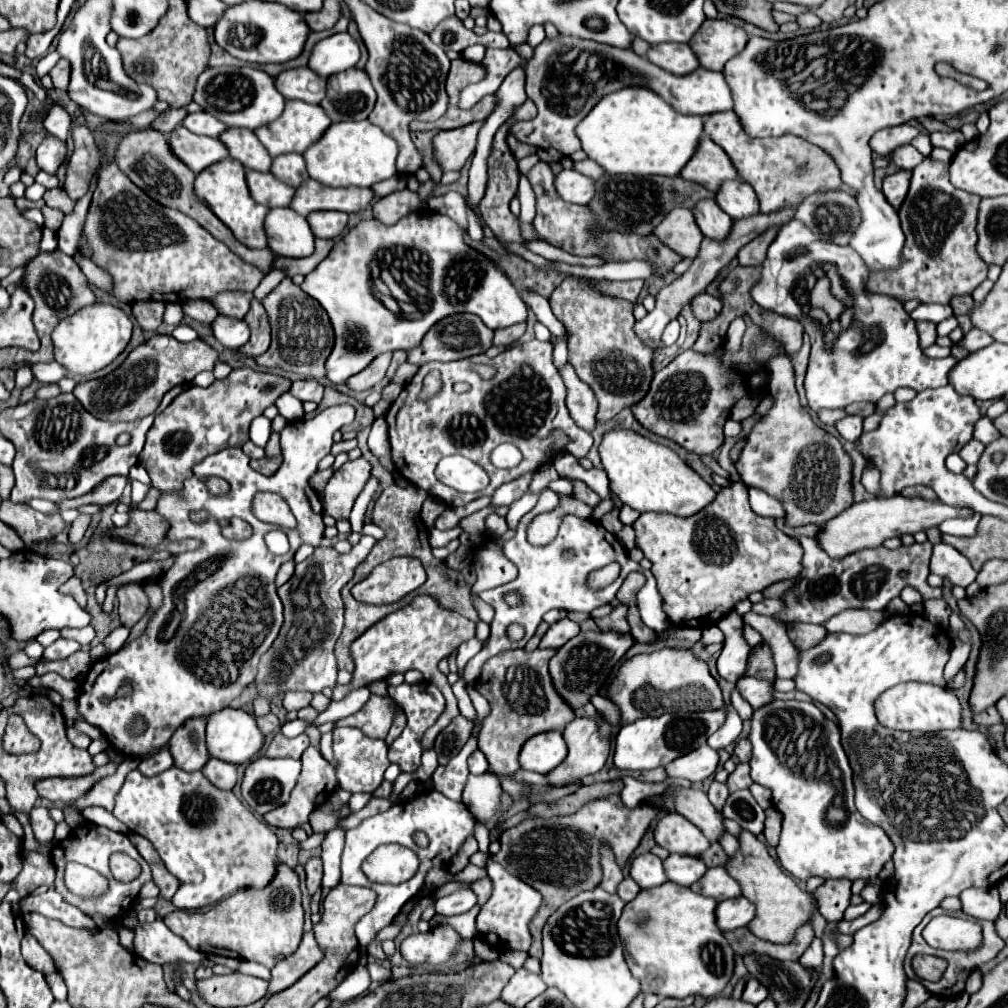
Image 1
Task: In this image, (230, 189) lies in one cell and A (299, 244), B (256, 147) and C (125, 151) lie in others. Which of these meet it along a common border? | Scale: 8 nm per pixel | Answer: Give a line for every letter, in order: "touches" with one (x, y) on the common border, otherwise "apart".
A: touches (264, 229)
B: touches (238, 161)
C: touches (222, 221)

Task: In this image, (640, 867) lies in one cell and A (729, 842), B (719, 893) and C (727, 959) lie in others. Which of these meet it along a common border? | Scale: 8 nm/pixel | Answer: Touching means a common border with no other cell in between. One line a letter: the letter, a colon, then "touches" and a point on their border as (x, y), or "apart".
A: apart
B: apart
C: touches (656, 886)

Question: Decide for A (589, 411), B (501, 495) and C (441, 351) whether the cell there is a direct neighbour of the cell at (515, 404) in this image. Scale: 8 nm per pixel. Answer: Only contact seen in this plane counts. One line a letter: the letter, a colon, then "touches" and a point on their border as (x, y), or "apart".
A: touches (568, 408)
B: touches (512, 480)
C: touches (452, 360)

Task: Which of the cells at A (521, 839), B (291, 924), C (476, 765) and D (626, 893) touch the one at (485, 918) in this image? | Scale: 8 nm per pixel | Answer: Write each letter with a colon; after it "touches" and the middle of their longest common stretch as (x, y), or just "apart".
A: touches (532, 887)
B: apart
C: apart
D: apart

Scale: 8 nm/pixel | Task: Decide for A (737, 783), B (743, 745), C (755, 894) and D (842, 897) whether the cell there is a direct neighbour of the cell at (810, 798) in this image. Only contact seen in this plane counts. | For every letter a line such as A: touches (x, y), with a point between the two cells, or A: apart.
A: touches (749, 773)
B: touches (751, 749)
C: touches (785, 869)
D: touches (838, 878)

